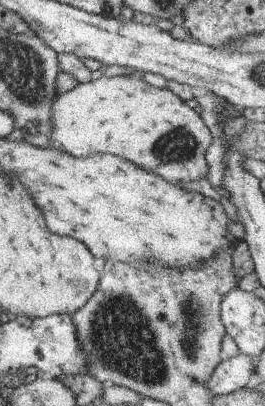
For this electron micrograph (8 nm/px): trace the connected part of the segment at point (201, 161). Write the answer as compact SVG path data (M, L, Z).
M100 76L98 79L90 80L86 83L78 83L75 89L67 91L67 93L63 93L63 95L55 96L53 105L51 105L51 121L49 121L49 123L51 123L51 127L53 127L53 129L51 129L51 142L56 144L58 147L61 147L62 151L71 154L73 157L80 158L89 157L89 155L95 154L111 154L127 161L131 161L133 165L137 165L137 167L145 169L145 171L151 171L151 173L155 173L155 175L163 177L165 181L173 182L174 184L184 183L196 185L201 178L205 178L207 180L211 178L207 175L207 169L209 169L209 167L207 167L207 161L205 161L205 151L207 151L207 148L213 141L211 133L209 133L209 129L205 127L205 123L201 121L199 114L199 111L197 111L196 107L193 106L192 103L179 99L179 97L165 87L158 88L148 84L143 79L129 76Z

